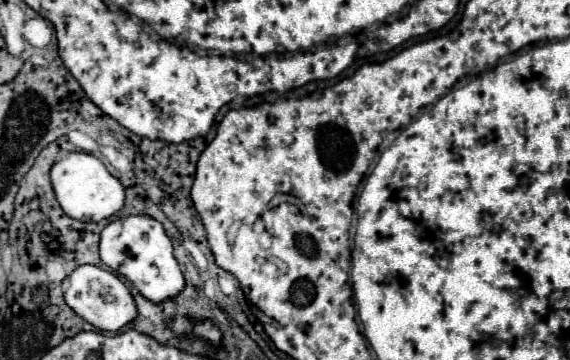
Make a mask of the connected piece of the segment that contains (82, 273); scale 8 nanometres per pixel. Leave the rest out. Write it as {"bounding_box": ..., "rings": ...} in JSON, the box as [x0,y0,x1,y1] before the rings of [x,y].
{"bounding_box":[64,264,138,332],"rings":[[[90,264],[78,266],[68,276],[68,280],[64,284],[64,298],[66,298],[66,304],[78,316],[82,316],[86,322],[90,322],[92,326],[106,330],[106,332],[118,332],[122,326],[130,324],[138,316],[136,302],[134,302],[130,290],[124,286],[124,282],[118,276],[114,276],[110,270],[90,266]]]}

